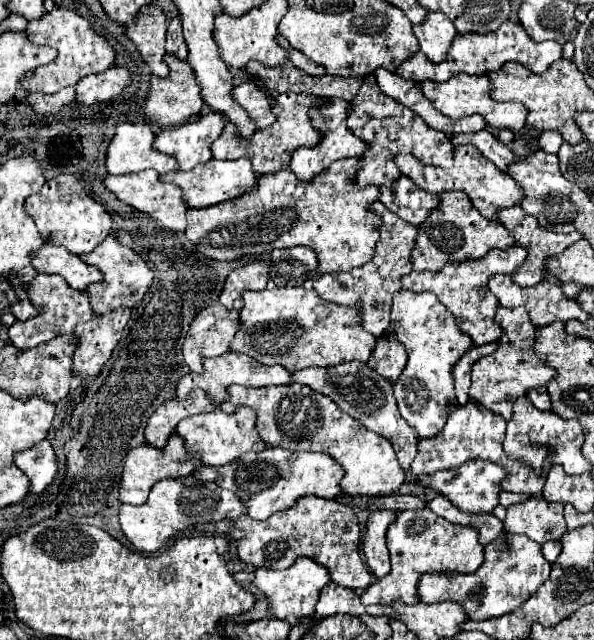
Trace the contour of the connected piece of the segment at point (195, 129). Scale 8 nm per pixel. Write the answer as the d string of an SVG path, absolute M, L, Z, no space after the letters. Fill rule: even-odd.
M206 114L188 126L162 130L154 138L154 150L170 154L178 160L180 170L192 170L196 164L212 158L210 146L224 130L222 114Z

